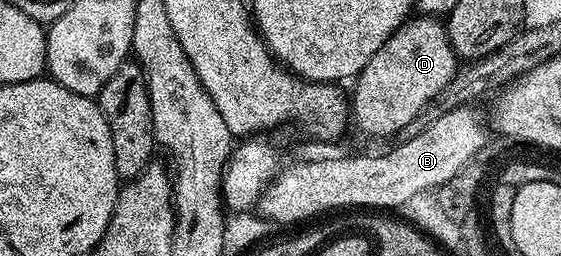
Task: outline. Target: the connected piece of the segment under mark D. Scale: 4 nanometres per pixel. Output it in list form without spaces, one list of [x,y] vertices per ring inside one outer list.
[[[435,16],[412,17],[377,48],[373,60],[354,79],[355,98],[353,94],[349,102],[354,129],[356,126],[371,138],[395,136],[453,80],[456,69],[457,59],[449,44],[446,25]]]

